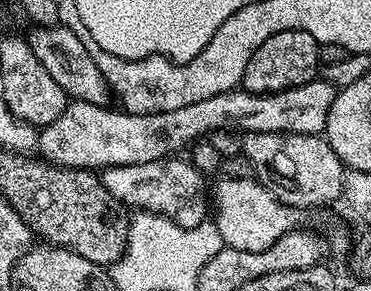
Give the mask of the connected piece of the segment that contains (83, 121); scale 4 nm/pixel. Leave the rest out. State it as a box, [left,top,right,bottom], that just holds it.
[38,80,337,172]

